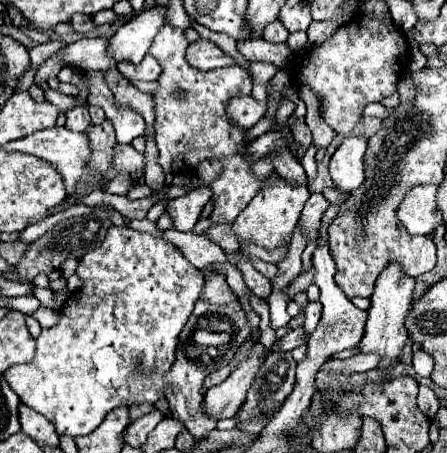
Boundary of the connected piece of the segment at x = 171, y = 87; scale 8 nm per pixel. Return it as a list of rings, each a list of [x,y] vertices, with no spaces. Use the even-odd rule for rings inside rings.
[[[164,26],[158,38],[154,38],[150,46],[150,54],[158,58],[162,66],[162,74],[158,78],[160,86],[152,94],[156,112],[154,132],[156,132],[156,146],[160,150],[158,164],[164,168],[164,172],[176,174],[182,168],[198,166],[206,158],[218,158],[224,170],[222,176],[210,184],[214,192],[212,200],[216,202],[210,218],[214,220],[214,224],[234,222],[234,218],[248,206],[248,202],[256,196],[256,192],[264,184],[252,174],[250,164],[246,160],[246,144],[244,144],[246,130],[238,130],[224,112],[230,98],[248,96],[252,92],[252,80],[248,72],[242,70],[240,66],[200,72],[184,60],[186,48],[188,40],[184,36],[184,30],[174,26]],[[176,88],[182,90],[180,98],[176,96]]]

